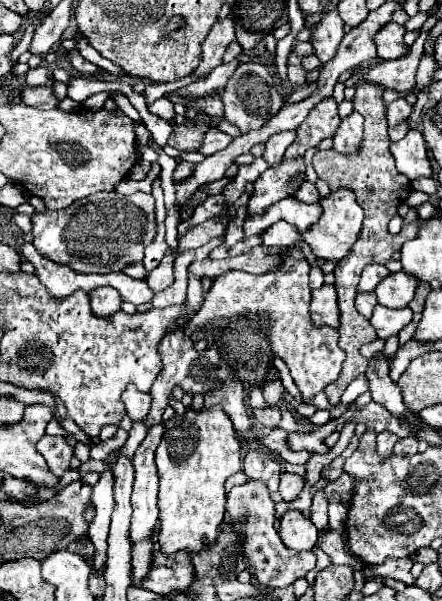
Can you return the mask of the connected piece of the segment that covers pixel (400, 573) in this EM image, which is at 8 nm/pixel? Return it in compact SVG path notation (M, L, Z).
M388 557L382 565L374 565L374 567L364 567L362 573L364 573L364 579L372 579L376 575L382 575L382 577L392 577L396 581L404 581L406 585L414 585L414 577L410 575L410 567L412 567L412 561L410 557L402 557L402 559L392 559Z

